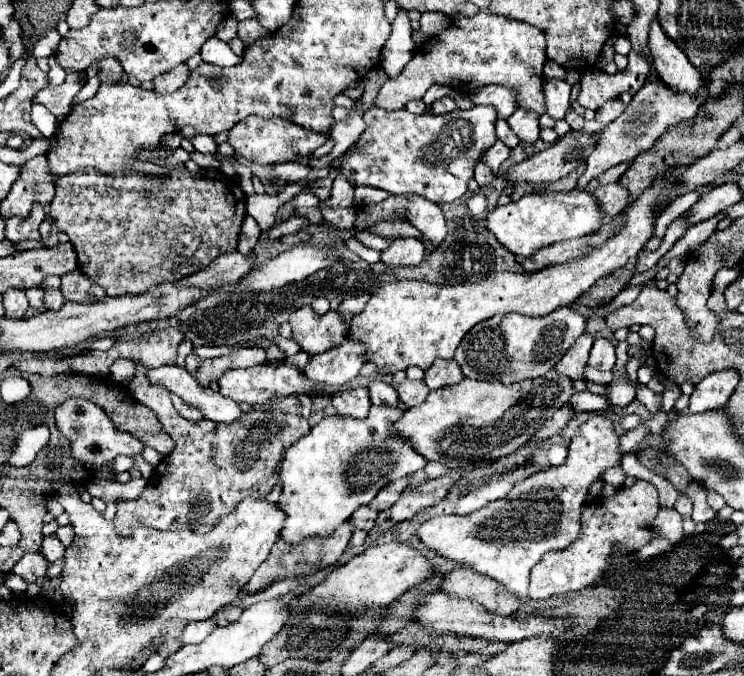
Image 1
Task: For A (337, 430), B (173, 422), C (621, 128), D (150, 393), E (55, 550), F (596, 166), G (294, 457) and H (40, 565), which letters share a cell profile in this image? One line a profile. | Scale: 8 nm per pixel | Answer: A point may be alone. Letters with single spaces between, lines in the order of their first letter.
A G
B D
C F
E
H

